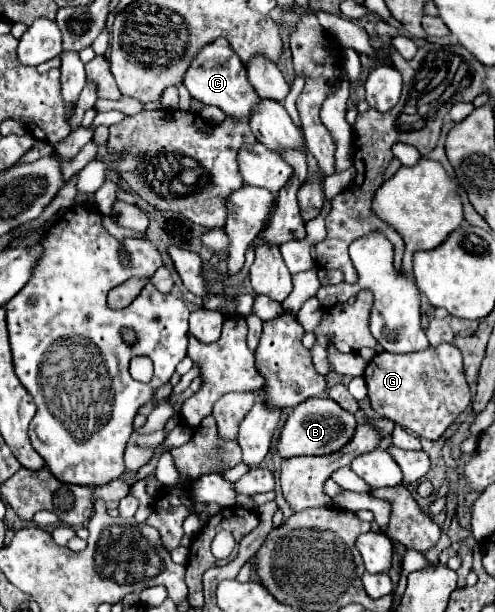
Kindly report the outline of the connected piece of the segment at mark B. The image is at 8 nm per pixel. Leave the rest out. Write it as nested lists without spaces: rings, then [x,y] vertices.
[[[308,398],[302,404],[298,404],[286,418],[286,424],[276,444],[276,452],[280,458],[334,454],[338,452],[338,448],[344,448],[350,442],[354,430],[356,430],[354,414],[342,410],[332,398]]]

